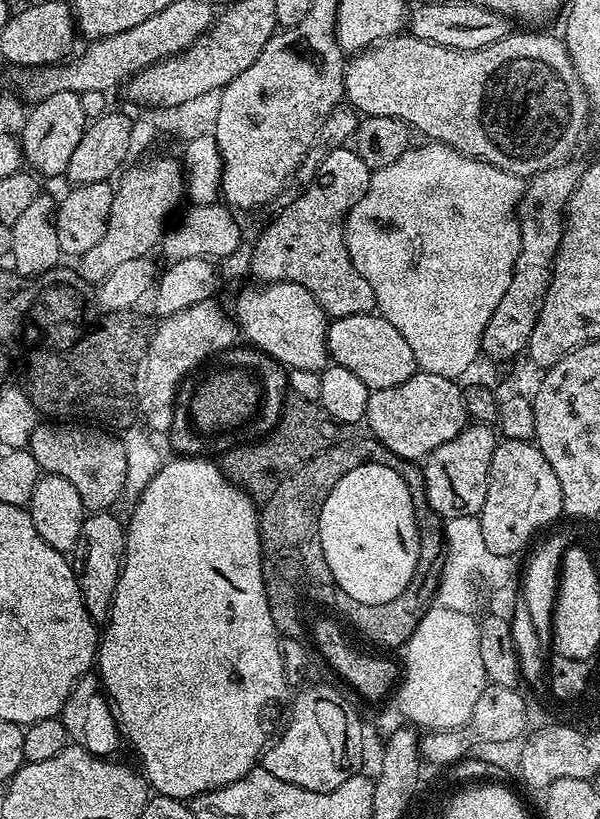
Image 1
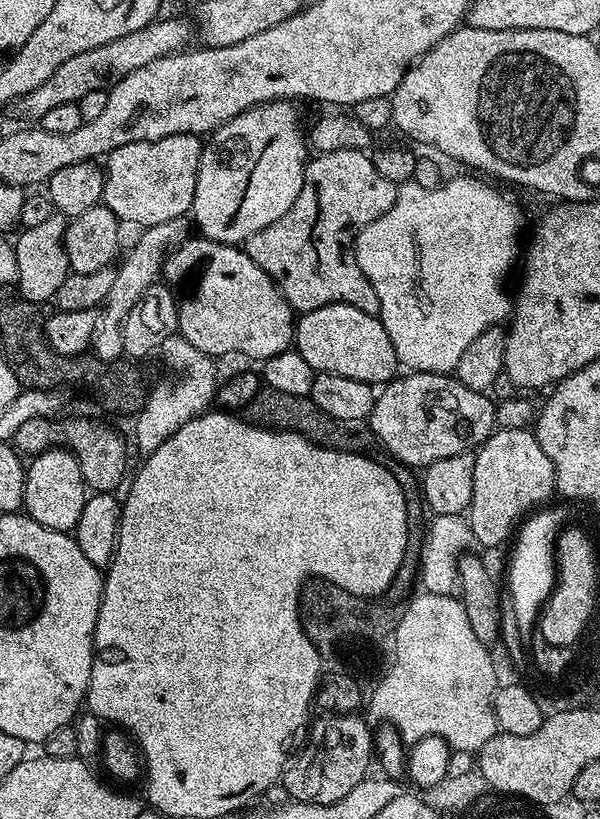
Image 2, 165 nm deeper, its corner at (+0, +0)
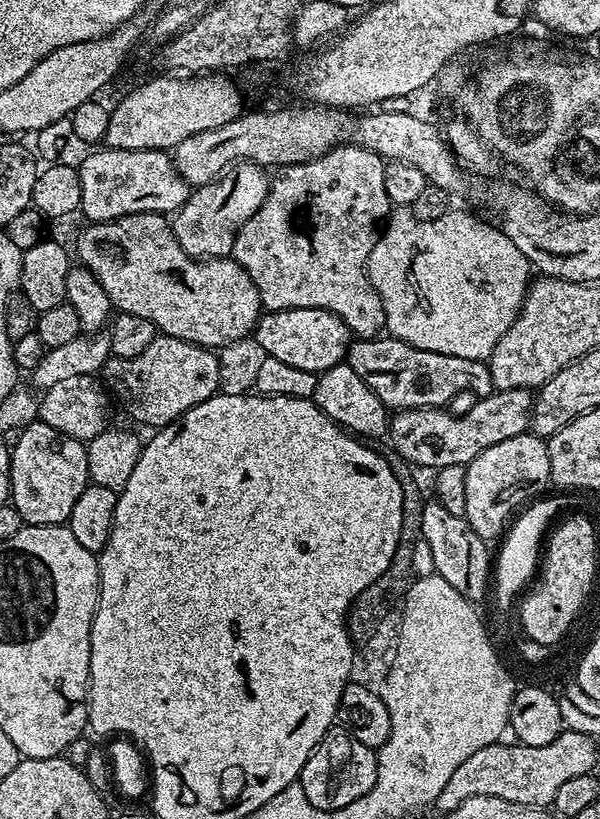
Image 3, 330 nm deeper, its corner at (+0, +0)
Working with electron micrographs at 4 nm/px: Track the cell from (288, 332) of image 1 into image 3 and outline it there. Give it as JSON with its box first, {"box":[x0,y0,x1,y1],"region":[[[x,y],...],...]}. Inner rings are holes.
{"box":[74,212,262,350],"region":[[[143,212],[142,214],[123,216],[117,220],[92,222],[89,223],[87,227],[88,229],[76,240],[76,252],[74,248],[75,259],[77,256],[77,258],[80,259],[77,261],[79,261],[83,267],[88,268],[90,274],[94,274],[94,278],[102,284],[102,290],[106,290],[113,309],[115,309],[117,313],[138,314],[138,318],[146,318],[146,322],[150,322],[155,326],[157,333],[184,339],[188,343],[194,343],[200,347],[211,350],[219,350],[223,348],[225,344],[229,344],[235,340],[243,340],[253,335],[255,326],[262,315],[262,305],[258,298],[258,290],[254,286],[254,282],[250,276],[246,274],[246,270],[238,261],[231,258],[197,258],[188,256],[186,250],[182,250],[182,246],[178,246],[178,238],[172,233],[171,223],[158,212]]]}

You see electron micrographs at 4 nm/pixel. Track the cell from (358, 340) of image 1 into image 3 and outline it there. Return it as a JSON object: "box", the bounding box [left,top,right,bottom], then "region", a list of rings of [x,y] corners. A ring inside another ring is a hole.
{"box":[254,308,354,374],"region":[[[295,308],[294,310],[265,311],[254,329],[254,339],[268,356],[286,362],[295,369],[317,374],[345,363],[348,345],[354,337],[346,322],[330,310],[317,308]]]}

